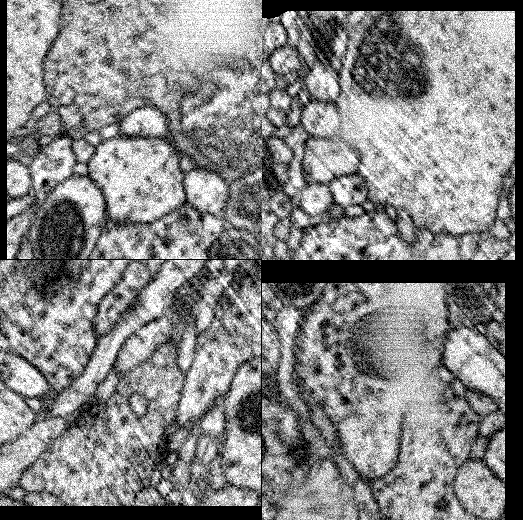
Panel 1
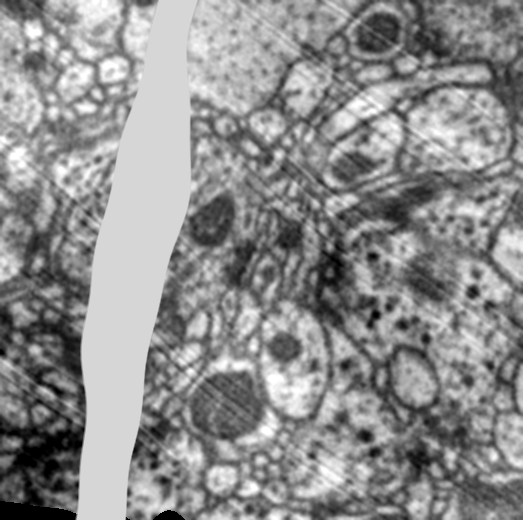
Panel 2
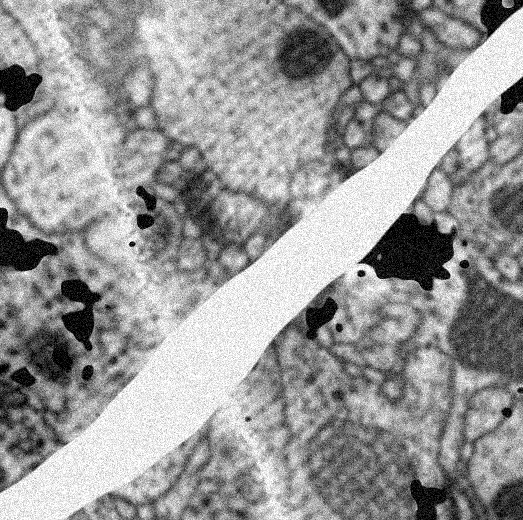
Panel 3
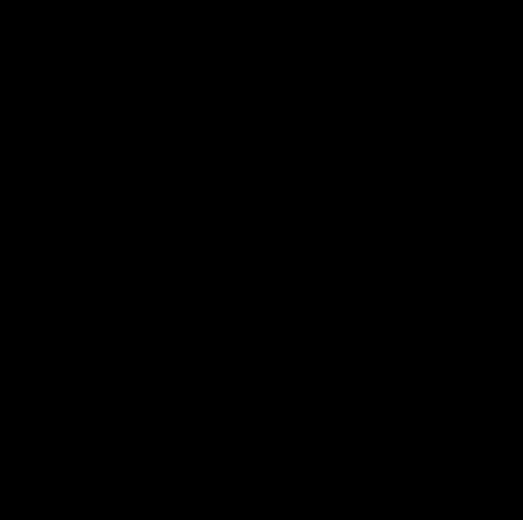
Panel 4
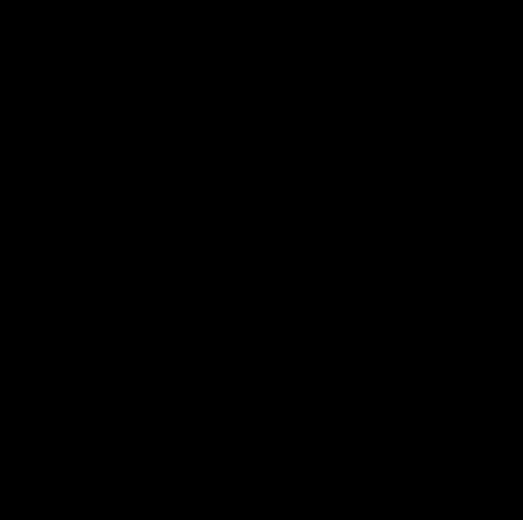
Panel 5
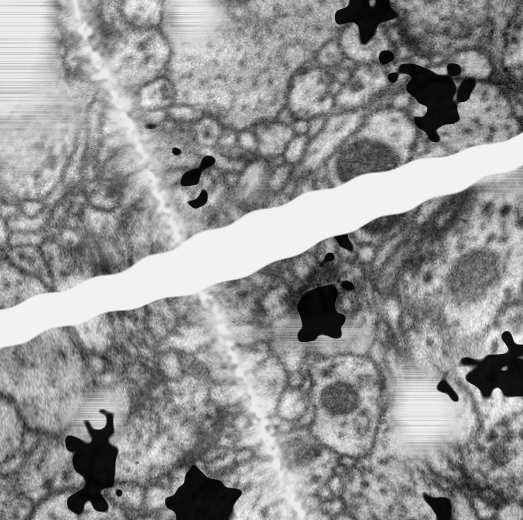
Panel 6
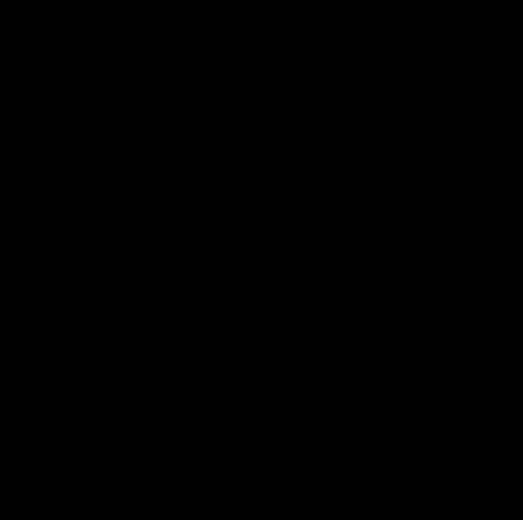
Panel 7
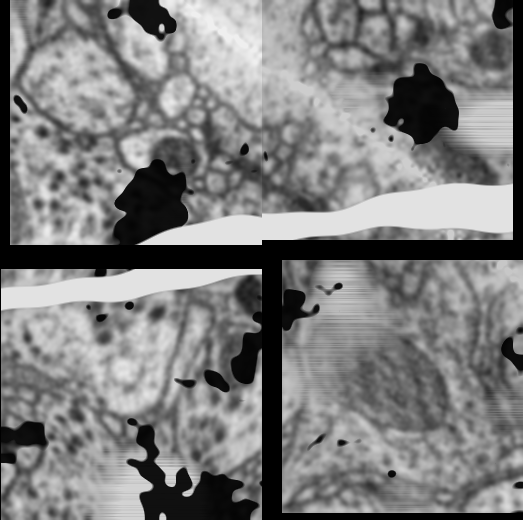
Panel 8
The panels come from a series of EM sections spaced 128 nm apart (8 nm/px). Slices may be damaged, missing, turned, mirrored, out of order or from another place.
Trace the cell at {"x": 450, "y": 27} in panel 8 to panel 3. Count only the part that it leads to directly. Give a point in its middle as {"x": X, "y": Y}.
{"x": 471, "y": 142}

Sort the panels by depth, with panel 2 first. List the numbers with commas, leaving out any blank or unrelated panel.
2, 6, 1, 3, 8

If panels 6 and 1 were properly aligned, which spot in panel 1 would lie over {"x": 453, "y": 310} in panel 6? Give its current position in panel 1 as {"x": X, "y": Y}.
{"x": 374, "y": 367}

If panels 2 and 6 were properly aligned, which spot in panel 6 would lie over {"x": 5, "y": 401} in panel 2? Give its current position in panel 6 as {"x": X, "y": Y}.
{"x": 134, "y": 490}

